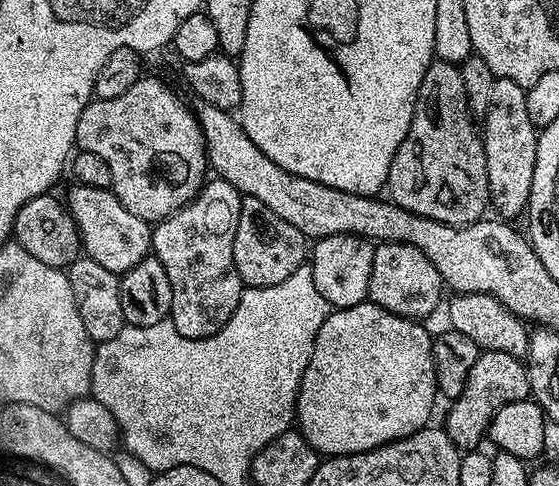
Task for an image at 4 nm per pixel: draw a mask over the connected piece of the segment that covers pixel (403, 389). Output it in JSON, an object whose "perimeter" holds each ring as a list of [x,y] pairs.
{"perimeter":[[[363,301],[356,306],[345,310],[333,309],[328,318],[318,328],[318,340],[314,344],[314,352],[310,356],[310,364],[302,376],[300,392],[296,397],[296,422],[298,429],[311,446],[321,455],[335,456],[338,454],[361,454],[367,450],[373,450],[379,446],[385,446],[387,442],[397,442],[399,438],[410,436],[414,432],[425,429],[429,425],[428,417],[436,406],[438,391],[436,388],[436,369],[434,368],[434,352],[432,351],[433,335],[428,335],[428,330],[423,321],[414,318],[403,318],[383,310],[373,302]]]}

